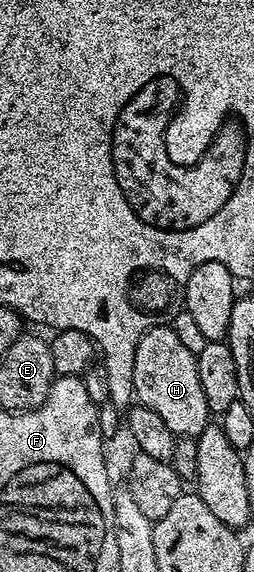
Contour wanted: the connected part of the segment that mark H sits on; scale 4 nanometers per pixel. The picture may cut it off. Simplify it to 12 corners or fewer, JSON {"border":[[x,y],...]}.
{"border":[[170,326],[136,345],[135,400],[175,437],[211,422],[198,356]]}

